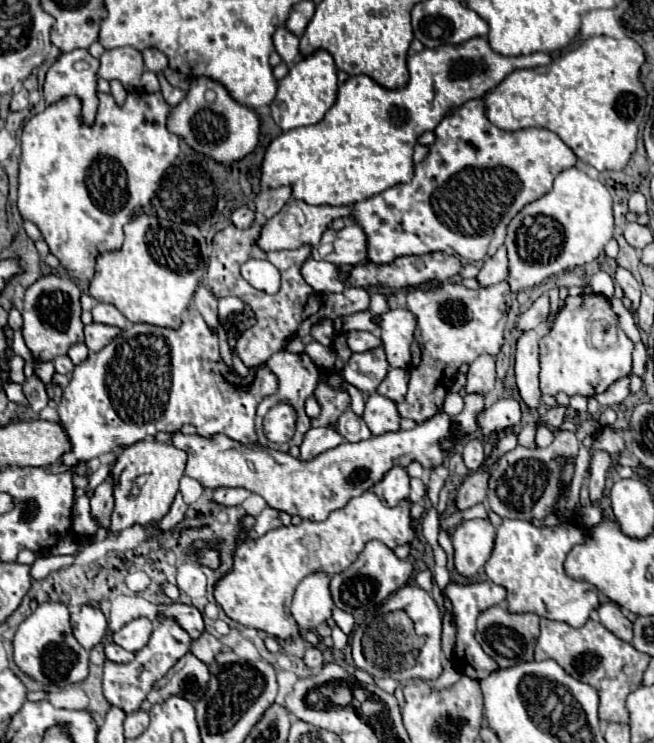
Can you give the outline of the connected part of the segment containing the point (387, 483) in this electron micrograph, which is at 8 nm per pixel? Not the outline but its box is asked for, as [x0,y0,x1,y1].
[372,466,410,506]

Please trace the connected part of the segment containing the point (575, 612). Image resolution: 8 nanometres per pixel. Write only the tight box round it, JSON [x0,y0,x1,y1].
[484,518,598,628]

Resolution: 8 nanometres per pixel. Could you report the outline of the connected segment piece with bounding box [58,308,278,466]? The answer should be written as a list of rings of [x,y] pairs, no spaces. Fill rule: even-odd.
[[[194,308],[186,310],[182,326],[176,330],[150,324],[132,324],[108,346],[104,346],[100,352],[88,354],[88,358],[74,368],[70,384],[64,388],[62,402],[58,404],[60,422],[72,442],[72,450],[70,454],[62,456],[62,462],[74,466],[76,462],[100,458],[102,464],[108,464],[122,452],[124,446],[158,432],[174,434],[184,424],[194,424],[200,430],[200,436],[212,436],[220,432],[240,444],[256,444],[256,406],[262,398],[278,390],[278,378],[274,378],[274,372],[270,372],[266,366],[250,370],[250,378],[252,380],[246,382],[248,378],[242,378],[234,372],[234,368],[224,364],[220,356],[218,334],[206,326],[202,314],[198,314]],[[226,374],[230,374],[234,382],[230,382]]]

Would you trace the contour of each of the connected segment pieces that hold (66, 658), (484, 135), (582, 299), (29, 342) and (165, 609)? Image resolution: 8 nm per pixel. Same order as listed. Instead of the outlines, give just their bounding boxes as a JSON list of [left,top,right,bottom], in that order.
[[14,602,88,688],[350,100,578,264],[540,294,634,396],[22,274,82,360],[160,602,204,640]]

